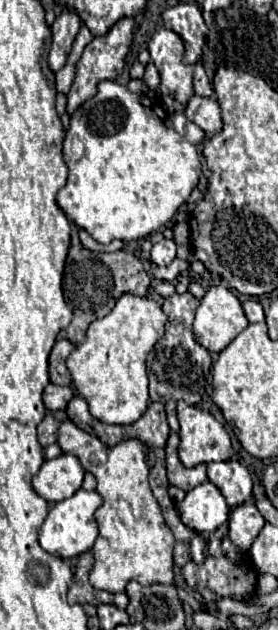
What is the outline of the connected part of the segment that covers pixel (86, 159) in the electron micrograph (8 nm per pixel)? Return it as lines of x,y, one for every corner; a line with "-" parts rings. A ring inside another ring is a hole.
112,80
100,82
100,84
98,84
98,94
96,94
94,98
86,100
86,102
72,114
72,120
70,120
70,122
72,122
72,124
70,124
70,132
76,134
76,136
84,142
86,152
84,152
84,156
82,156
78,162
70,162
70,158
66,156
66,162
68,162
68,168
70,168
70,176
68,176
66,186
58,192
58,204
60,204
60,208
64,210
64,214
66,214
72,222
76,222
76,226
80,226
80,228
84,228
86,232
90,232
98,242
102,242
102,244
110,244
112,240
130,242
130,240
140,240
140,238
150,236
150,234
156,232
160,226
164,226
166,222
172,220
172,216
176,214
176,210
188,200
190,192
196,188
198,178
200,178
200,158
198,158
196,148
194,148
190,142
186,142
186,138
182,138
182,136
172,128
172,122
170,122
168,114
166,114
160,106
154,106
154,108
152,108
152,104
150,104
148,100
146,100
146,104
144,104
144,98
138,96
138,94
134,94
134,92
130,92
126,86
122,86
122,84
118,84
118,82
112,82

